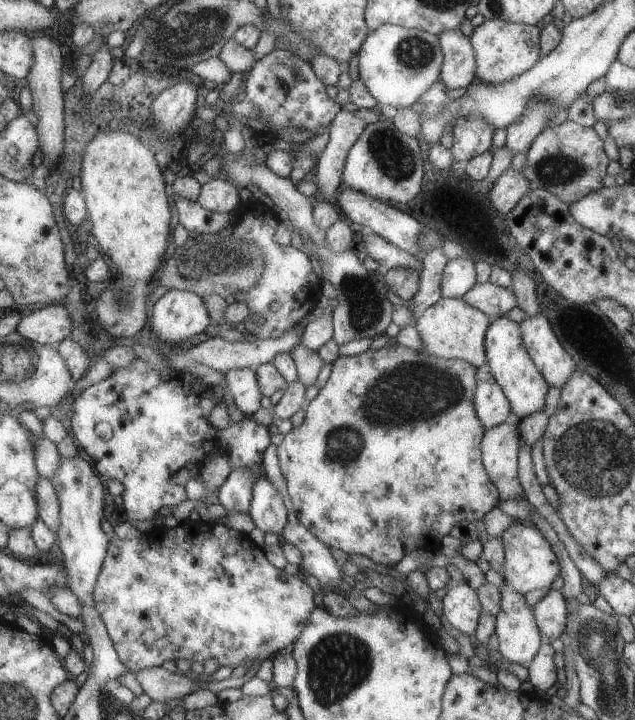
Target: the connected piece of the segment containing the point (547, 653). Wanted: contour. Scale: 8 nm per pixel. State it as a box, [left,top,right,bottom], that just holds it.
[527,642,557,691]

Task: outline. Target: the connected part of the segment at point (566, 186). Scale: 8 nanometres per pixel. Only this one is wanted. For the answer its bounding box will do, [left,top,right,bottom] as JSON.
[520,120,611,205]

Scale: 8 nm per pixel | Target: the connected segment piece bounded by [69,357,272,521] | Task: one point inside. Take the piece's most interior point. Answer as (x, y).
(140, 425)

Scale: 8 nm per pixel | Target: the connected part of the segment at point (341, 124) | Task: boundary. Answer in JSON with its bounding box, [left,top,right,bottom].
[313,110,367,200]

